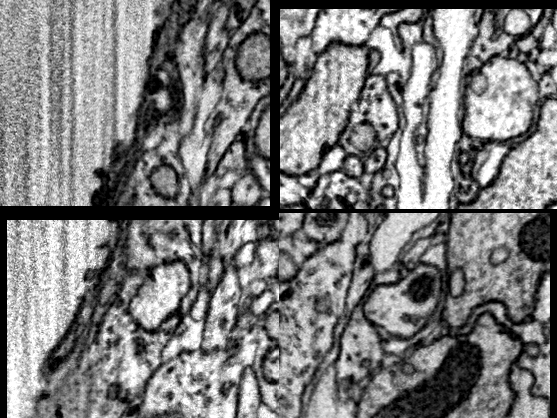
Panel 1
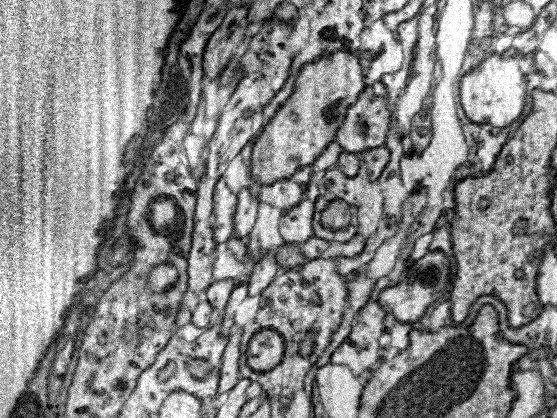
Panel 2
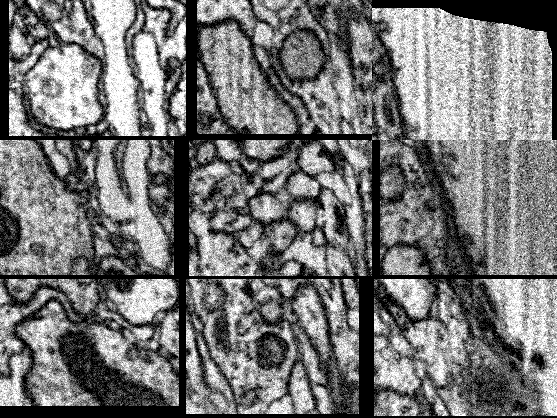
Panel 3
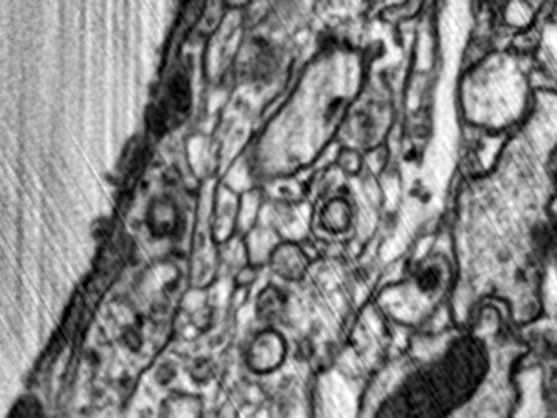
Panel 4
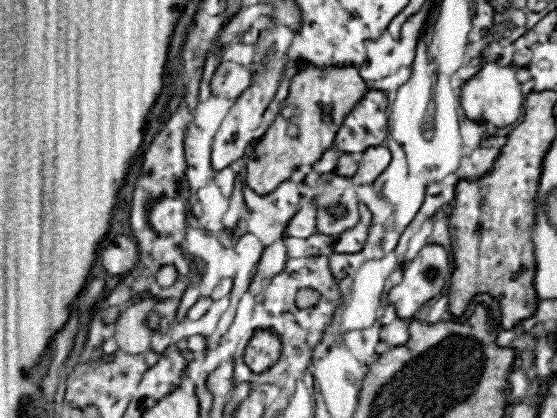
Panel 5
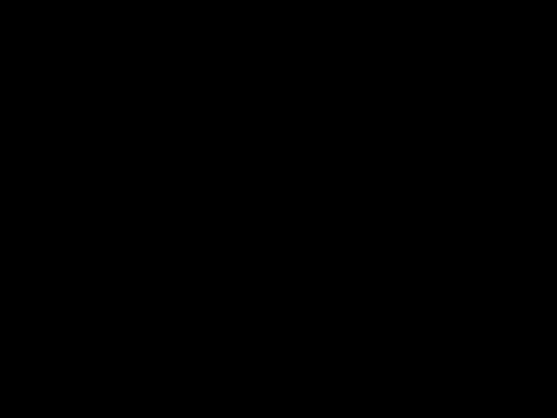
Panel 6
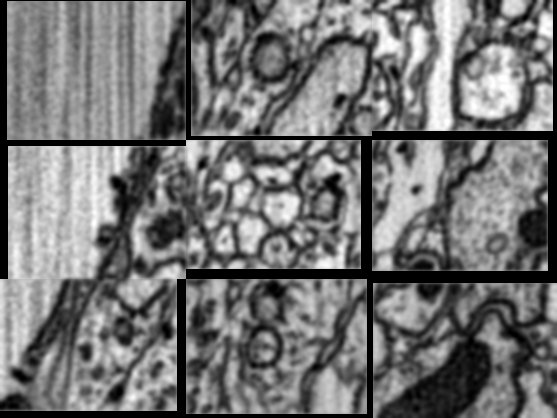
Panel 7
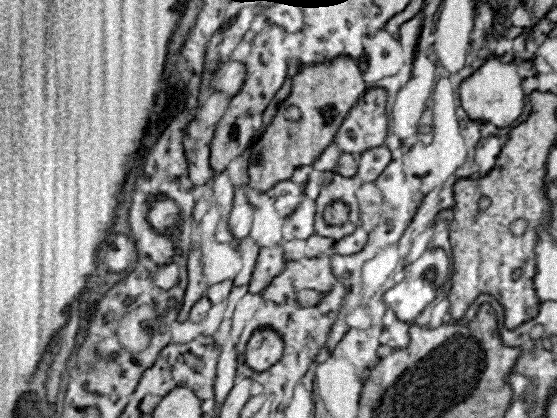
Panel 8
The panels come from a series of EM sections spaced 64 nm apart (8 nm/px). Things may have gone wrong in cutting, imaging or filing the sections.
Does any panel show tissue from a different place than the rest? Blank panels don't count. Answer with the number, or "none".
none

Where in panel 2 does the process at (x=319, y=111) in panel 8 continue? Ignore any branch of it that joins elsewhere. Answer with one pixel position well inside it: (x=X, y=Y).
(x=325, y=89)

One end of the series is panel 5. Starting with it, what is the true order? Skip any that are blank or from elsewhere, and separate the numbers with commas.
5, 8, 2, 4, 7, 1, 3

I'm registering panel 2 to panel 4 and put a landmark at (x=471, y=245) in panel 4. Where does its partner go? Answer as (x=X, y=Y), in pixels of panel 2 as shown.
(x=471, y=245)

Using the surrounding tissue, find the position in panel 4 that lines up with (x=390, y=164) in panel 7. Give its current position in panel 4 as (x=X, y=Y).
(x=399, y=172)

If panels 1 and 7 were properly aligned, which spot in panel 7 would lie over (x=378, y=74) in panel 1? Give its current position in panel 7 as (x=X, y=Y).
(x=373, y=58)

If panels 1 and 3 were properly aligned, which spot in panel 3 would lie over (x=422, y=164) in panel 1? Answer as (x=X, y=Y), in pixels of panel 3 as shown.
(x=123, y=152)

